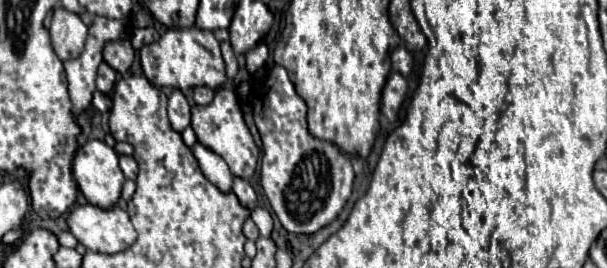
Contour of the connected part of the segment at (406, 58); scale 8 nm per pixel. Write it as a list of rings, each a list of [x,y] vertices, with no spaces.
[[[398,46],[394,52],[392,52],[392,70],[400,72],[400,74],[408,74],[412,70],[412,56],[410,52],[404,48],[404,46]]]

